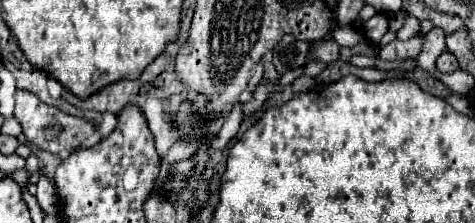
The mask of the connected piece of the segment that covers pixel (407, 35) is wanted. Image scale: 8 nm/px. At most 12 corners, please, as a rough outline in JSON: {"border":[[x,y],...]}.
{"border":[[409,17],[397,31],[397,39],[407,41],[421,31],[419,19]]}

